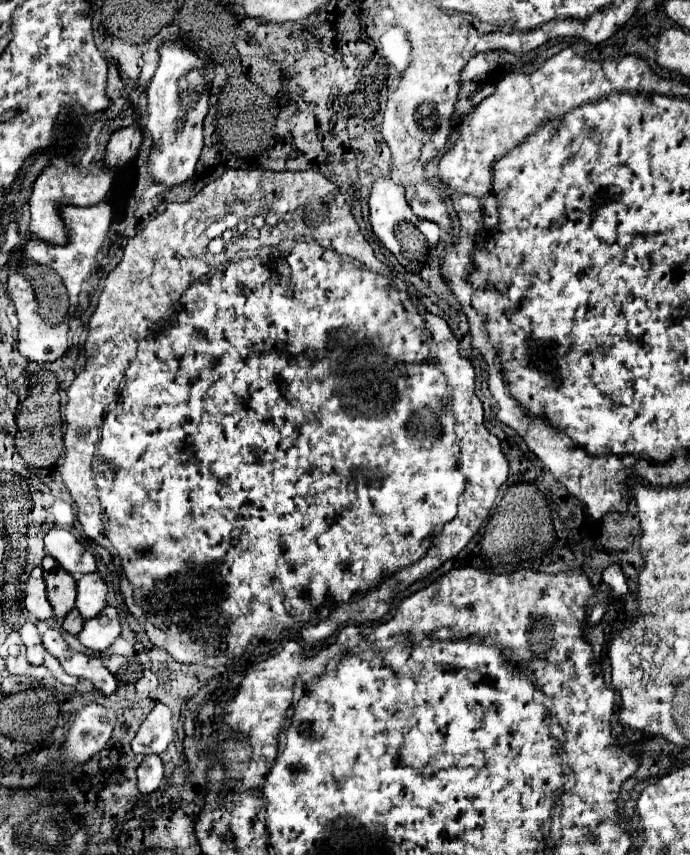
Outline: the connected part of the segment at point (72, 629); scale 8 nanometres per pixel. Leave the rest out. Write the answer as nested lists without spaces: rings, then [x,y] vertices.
[[[74,608],[74,610],[70,610],[68,614],[66,614],[66,618],[64,618],[64,622],[62,622],[62,628],[68,632],[68,634],[78,634],[80,630],[82,630],[82,622],[84,622],[84,618],[80,616],[80,612]]]

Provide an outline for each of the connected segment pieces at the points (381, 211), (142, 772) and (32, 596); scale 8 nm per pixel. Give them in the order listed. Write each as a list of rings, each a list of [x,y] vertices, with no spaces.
[[[388,178],[376,180],[370,192],[370,224],[376,238],[398,258],[400,248],[396,248],[396,224],[400,224],[400,220],[416,220],[404,200],[404,188],[388,186]]]
[[[148,756],[138,766],[138,790],[142,794],[150,794],[160,788],[164,780],[164,764],[158,756]]]
[[[34,568],[28,582],[26,582],[26,592],[24,592],[24,604],[26,610],[32,612],[38,620],[48,620],[54,616],[52,606],[46,598],[46,584],[42,578],[42,568]]]

